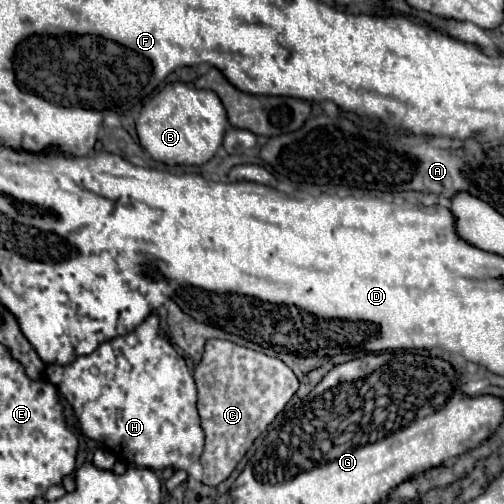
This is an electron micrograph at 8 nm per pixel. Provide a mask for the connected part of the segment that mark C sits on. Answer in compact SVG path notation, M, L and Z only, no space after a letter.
M228 340L206 342L204 356L194 368L194 380L198 386L202 430L206 432L206 444L200 456L204 466L202 482L218 486L234 472L254 440L284 410L298 390L298 380L280 358L272 358L262 350L256 351Z

